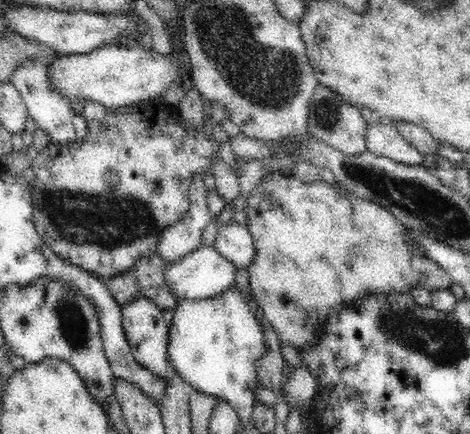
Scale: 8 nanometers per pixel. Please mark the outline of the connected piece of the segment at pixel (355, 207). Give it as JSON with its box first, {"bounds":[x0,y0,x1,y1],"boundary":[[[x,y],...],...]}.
{"bounds":[245,175,453,349],"boundary":[[[268,175],[246,197],[245,210],[247,214],[247,229],[254,239],[254,248],[256,249],[254,262],[247,267],[249,276],[248,286],[252,292],[255,292],[256,300],[259,302],[260,309],[263,311],[263,318],[272,326],[274,333],[278,335],[278,339],[296,349],[314,348],[314,346],[318,346],[321,342],[323,327],[326,326],[329,319],[338,317],[340,312],[347,308],[347,305],[348,307],[354,307],[354,305],[358,305],[363,299],[372,297],[375,294],[386,295],[386,297],[393,293],[398,293],[398,295],[408,294],[416,286],[422,286],[429,292],[434,290],[448,290],[453,284],[448,272],[443,267],[440,267],[435,260],[429,258],[418,245],[414,245],[407,226],[403,222],[400,222],[400,219],[396,218],[387,207],[384,207],[382,203],[372,202],[371,199],[359,198],[348,190],[347,187],[339,183],[330,185],[323,180],[306,183],[292,175]]]}

